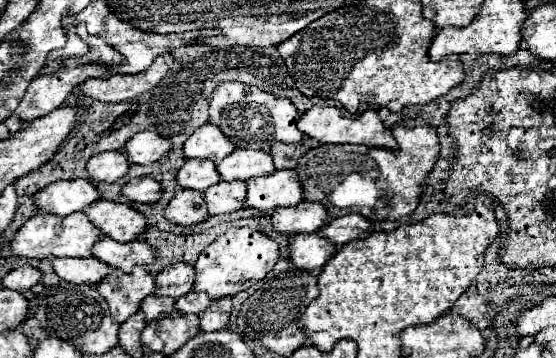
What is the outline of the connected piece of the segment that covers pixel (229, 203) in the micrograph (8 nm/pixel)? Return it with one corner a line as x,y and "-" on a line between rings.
220,182
216,186
210,186
206,192
206,206
210,216
214,214
230,214
240,208
244,208
246,198
246,182

